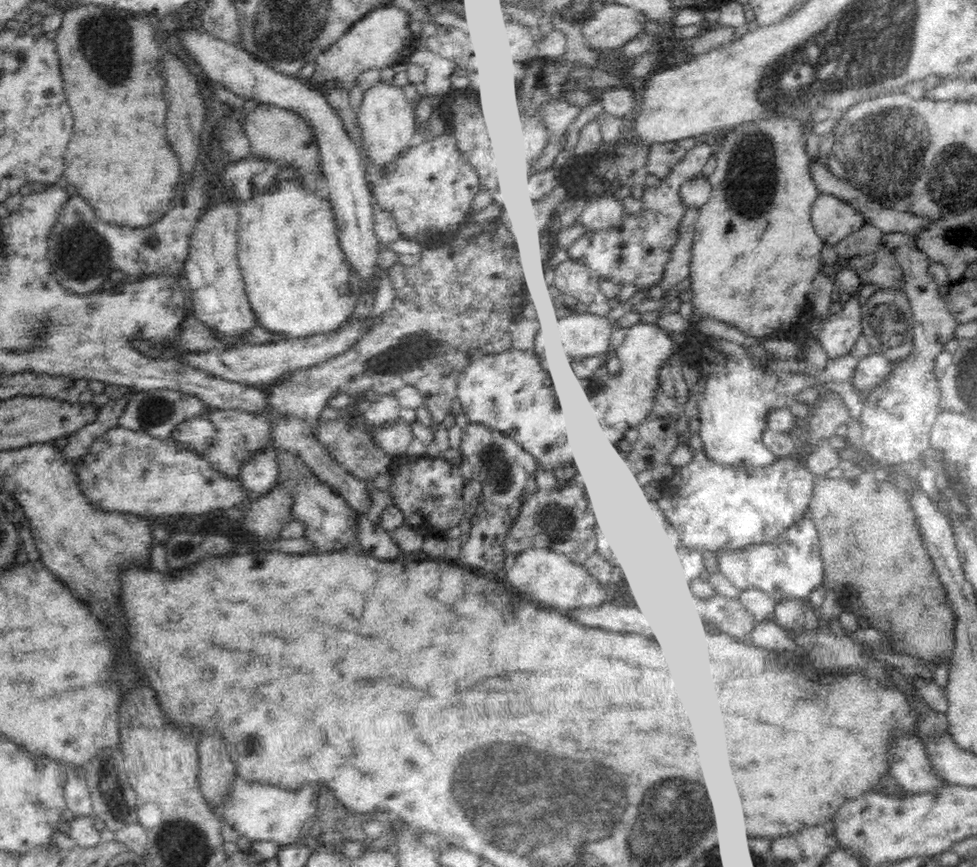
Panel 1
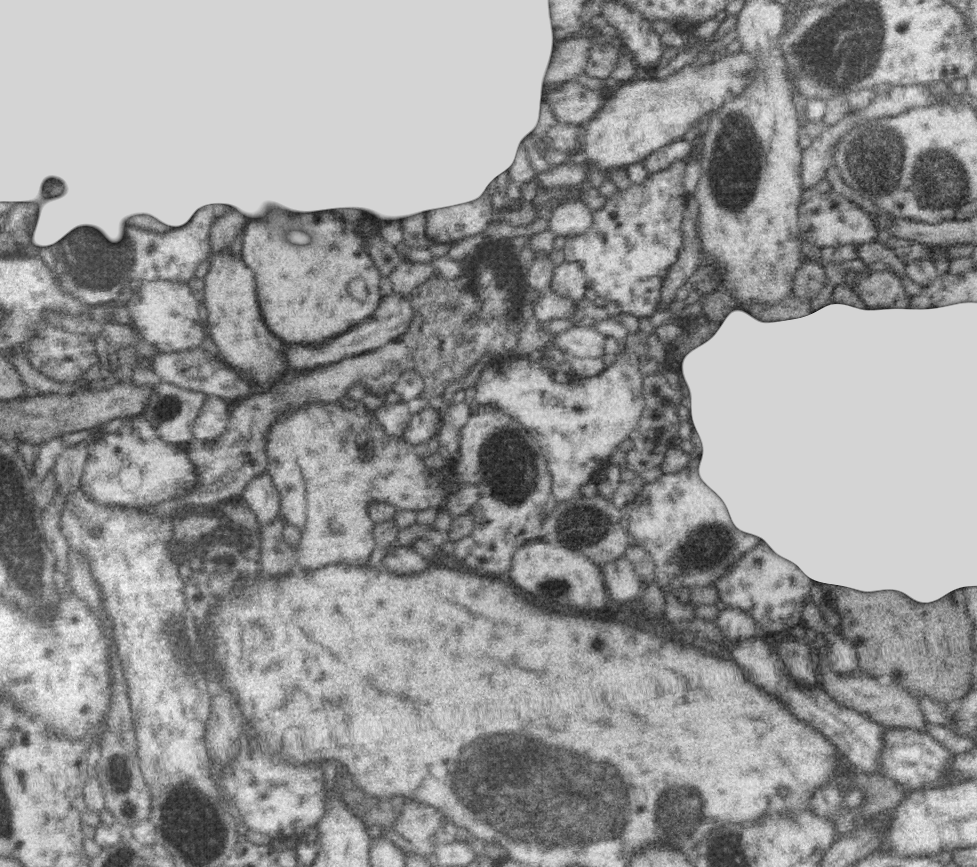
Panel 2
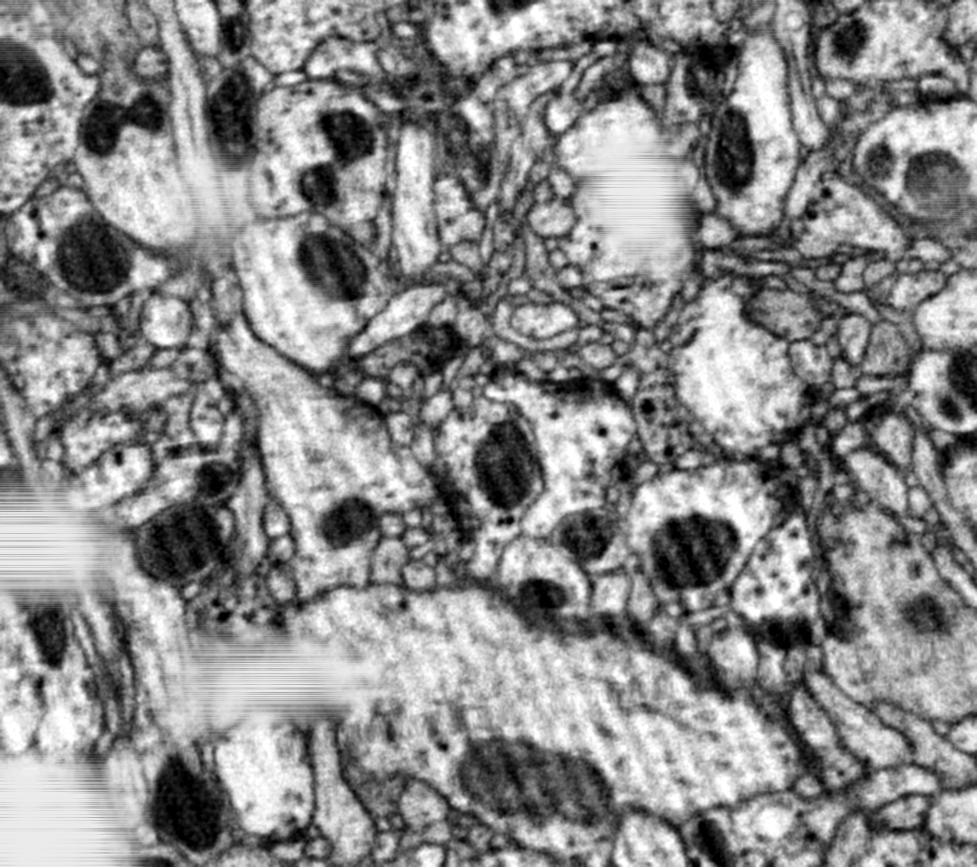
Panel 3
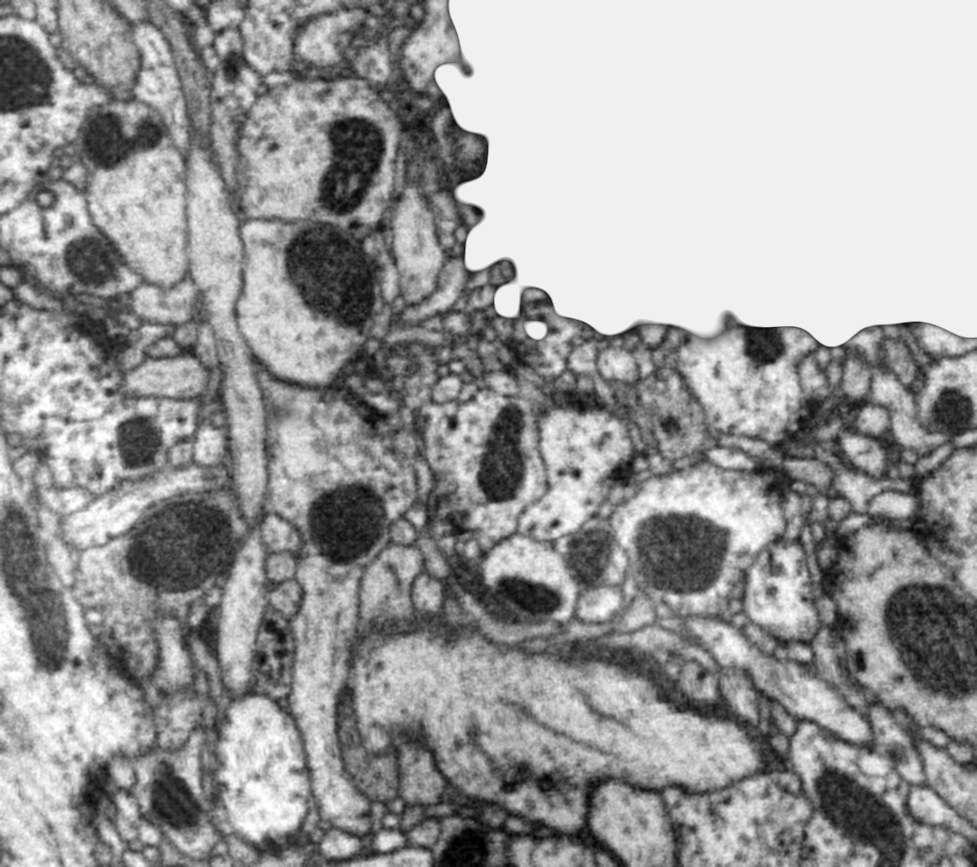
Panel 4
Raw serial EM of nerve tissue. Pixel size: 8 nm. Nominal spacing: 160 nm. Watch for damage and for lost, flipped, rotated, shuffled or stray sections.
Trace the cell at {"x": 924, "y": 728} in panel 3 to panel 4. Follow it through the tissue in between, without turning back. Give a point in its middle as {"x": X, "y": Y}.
{"x": 975, "y": 793}

